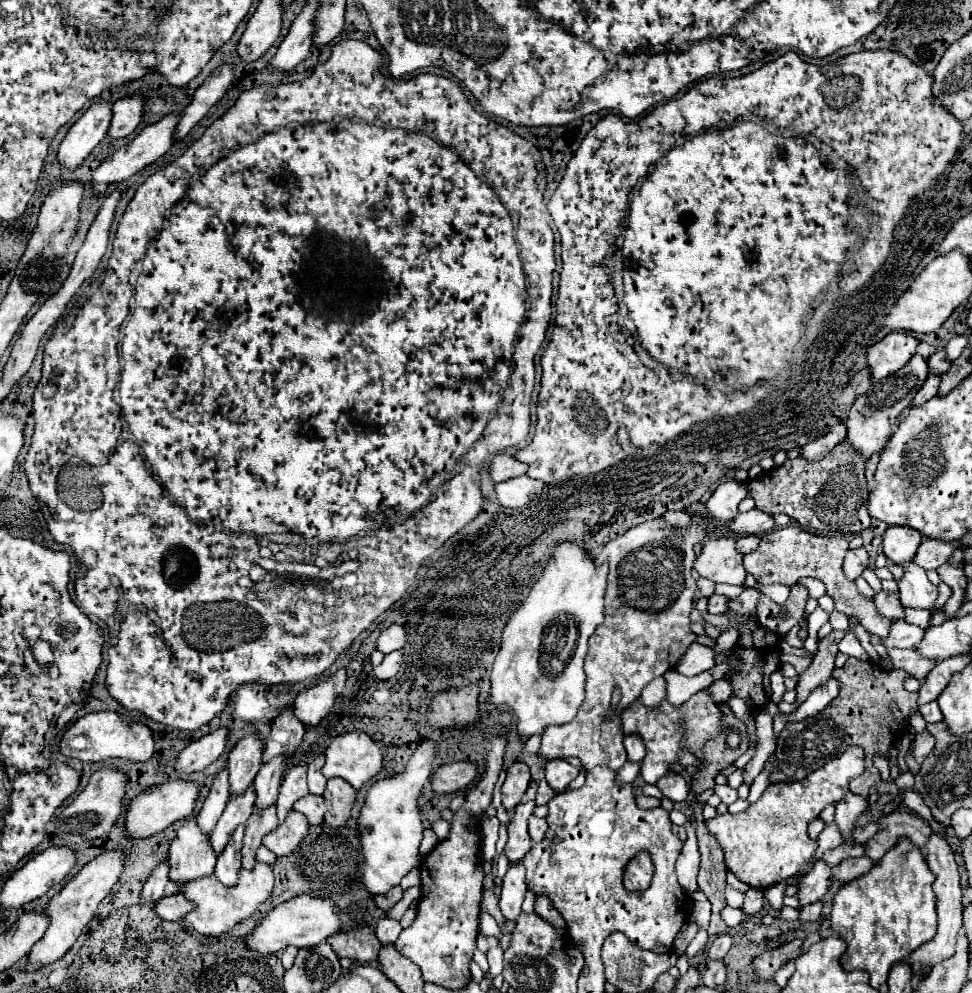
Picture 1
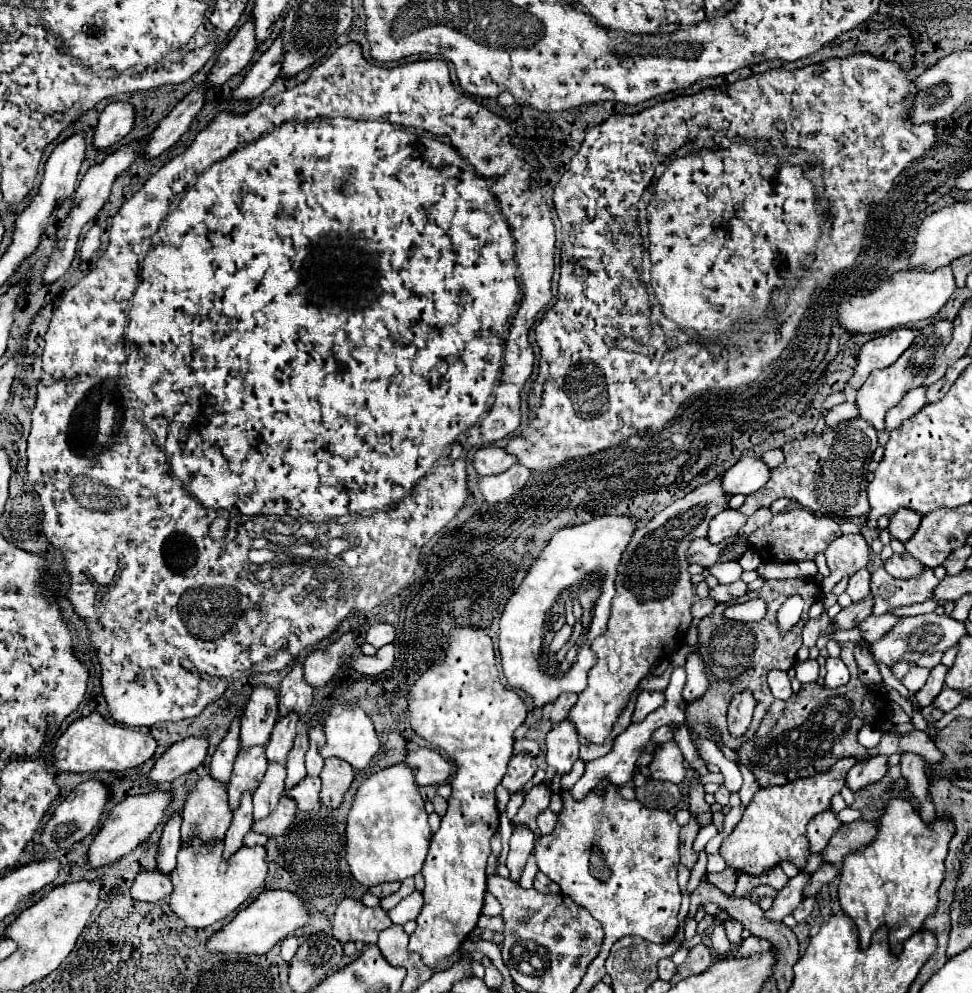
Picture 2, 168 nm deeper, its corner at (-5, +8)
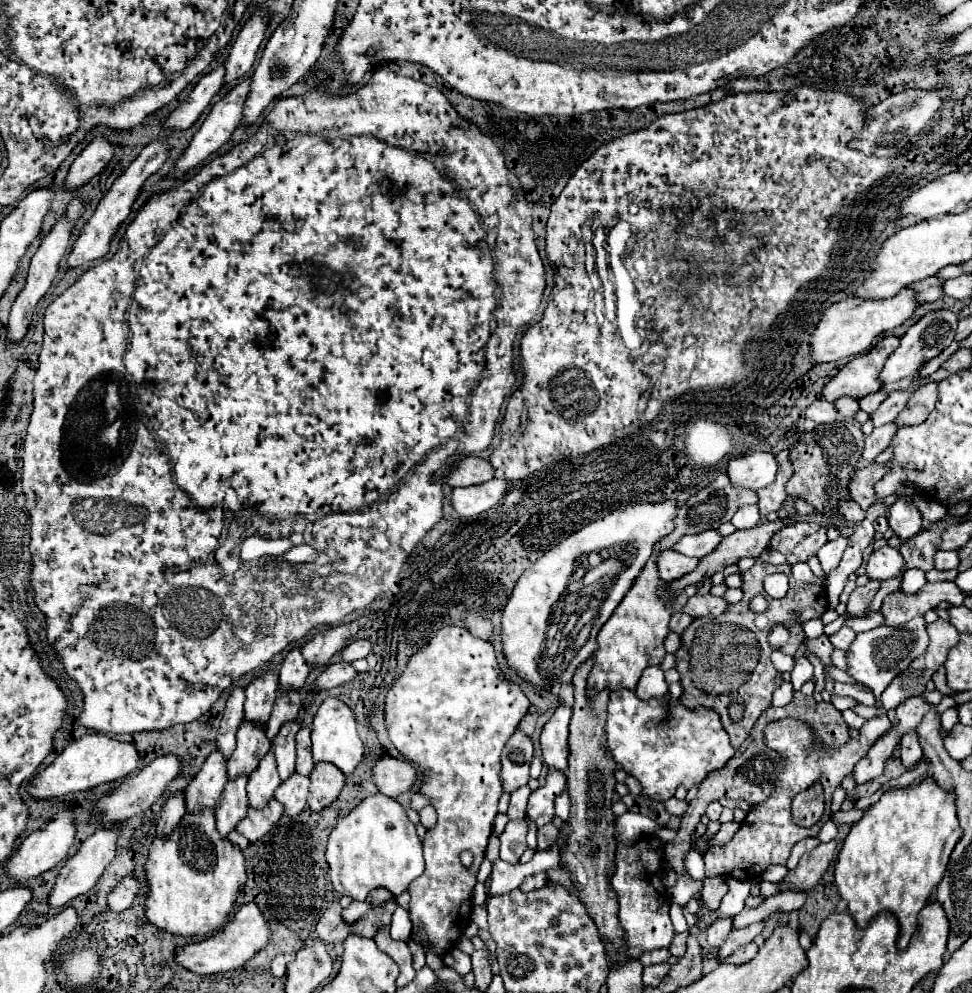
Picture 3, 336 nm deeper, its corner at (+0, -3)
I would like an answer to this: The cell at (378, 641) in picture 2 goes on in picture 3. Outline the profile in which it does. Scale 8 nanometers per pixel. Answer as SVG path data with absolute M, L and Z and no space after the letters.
M351 641L345 649L343 649L343 661L353 663L355 659L363 659L371 653L371 643L369 641Z

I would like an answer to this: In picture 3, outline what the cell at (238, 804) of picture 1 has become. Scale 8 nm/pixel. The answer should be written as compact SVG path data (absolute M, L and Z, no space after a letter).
M243 719L237 731L237 747L227 761L229 777L239 773L253 773L269 749L271 743L265 735L265 727L257 727L257 723L245 723Z

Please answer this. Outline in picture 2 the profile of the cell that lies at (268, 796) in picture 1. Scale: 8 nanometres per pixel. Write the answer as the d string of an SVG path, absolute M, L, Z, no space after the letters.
M288 714L286 718L276 722L270 742L266 746L266 758L270 764L282 764L282 766L286 764L286 756L296 736L296 722L298 722L296 714Z

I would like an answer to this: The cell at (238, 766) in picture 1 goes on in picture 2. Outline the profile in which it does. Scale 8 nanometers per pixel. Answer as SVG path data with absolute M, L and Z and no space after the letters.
M256 686L250 702L246 704L244 716L240 720L240 748L250 746L266 746L270 740L270 732L278 720L278 696L276 690L268 686Z

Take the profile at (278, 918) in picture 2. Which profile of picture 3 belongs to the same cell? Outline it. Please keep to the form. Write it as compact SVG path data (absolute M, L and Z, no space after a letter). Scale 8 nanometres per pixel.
M247 903L233 913L229 923L225 927L221 927L221 931L215 931L205 941L187 943L185 947L181 947L181 951L175 951L175 961L177 961L177 965L181 965L193 973L199 973L199 975L233 971L233 969L241 967L247 959L251 959L259 949L263 949L269 941L269 935L271 935L269 925L267 925L265 917L259 913L259 907L255 903Z

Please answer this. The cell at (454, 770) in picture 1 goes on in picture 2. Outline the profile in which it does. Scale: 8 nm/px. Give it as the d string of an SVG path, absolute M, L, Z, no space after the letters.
M418 748L416 752L408 752L404 762L416 768L416 782L420 786L426 784L440 786L448 782L448 778L452 776L452 762L430 748Z

